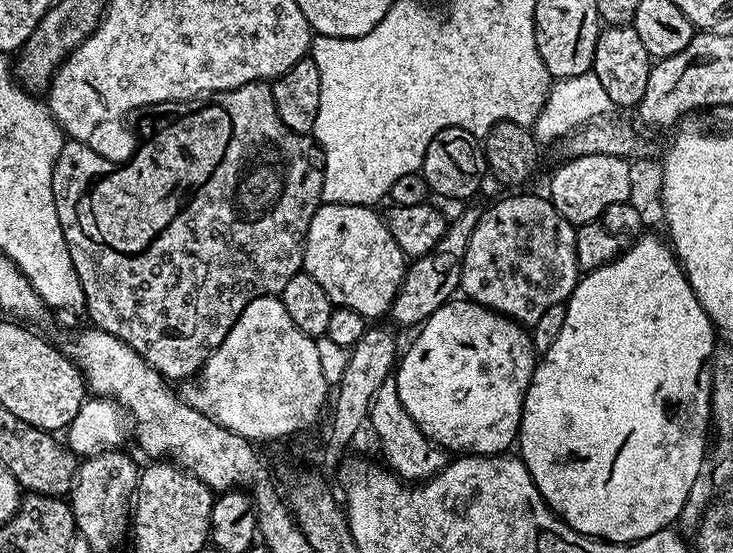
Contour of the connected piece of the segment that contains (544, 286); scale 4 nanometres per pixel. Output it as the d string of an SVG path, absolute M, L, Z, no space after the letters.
M508 196L505 200L500 200L497 204L489 203L484 209L484 213L478 219L478 224L474 228L474 232L470 235L469 246L466 247L465 260L461 264L461 280L459 291L463 293L467 299L473 300L475 304L486 306L495 312L501 312L503 316L508 316L516 323L525 326L531 326L538 322L538 318L542 318L542 314L546 314L546 310L550 310L550 306L558 306L567 301L568 296L576 289L576 281L580 279L582 273L578 266L578 258L576 257L576 228L566 218L562 218L562 214L558 214L558 210L553 206L552 201L540 196Z

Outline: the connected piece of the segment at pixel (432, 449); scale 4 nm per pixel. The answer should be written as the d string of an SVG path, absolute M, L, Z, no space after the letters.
M389 378L382 382L378 394L372 399L372 411L370 413L370 428L376 435L376 440L380 443L380 452L384 455L383 463L395 475L405 482L423 482L436 476L450 459L449 453L441 448L439 444L434 444L418 430L414 418L406 414L406 406L398 398L395 379Z

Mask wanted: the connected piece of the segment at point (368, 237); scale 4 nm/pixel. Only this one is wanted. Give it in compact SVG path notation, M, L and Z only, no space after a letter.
M321 203L316 212L312 216L312 221L308 227L308 236L304 239L304 266L303 271L310 274L310 278L314 278L314 282L318 282L318 286L322 286L322 290L326 290L326 294L332 299L333 305L337 308L349 308L358 314L362 314L366 318L372 316L380 316L389 311L396 296L400 292L400 288L404 284L406 257L402 249L398 246L398 242L394 242L394 236L390 234L388 229L388 221L383 215L376 213L375 207L367 204L326 204Z

